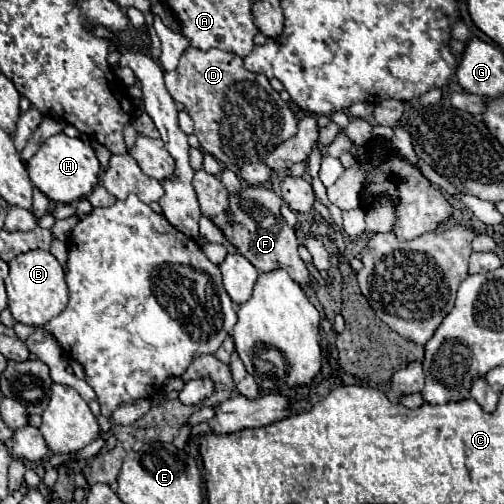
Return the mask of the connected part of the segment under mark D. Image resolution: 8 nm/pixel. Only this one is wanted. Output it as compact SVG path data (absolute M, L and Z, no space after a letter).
M189 46L181 60L177 70L165 72L165 86L175 102L181 102L185 106L185 112L195 122L195 136L199 138L199 144L205 152L215 156L223 166L235 164L243 166L245 162L263 162L283 140L291 138L297 132L297 120L285 100L281 100L279 92L275 92L263 74L253 74L245 70L243 58L237 54L229 54L225 50L197 50Z

